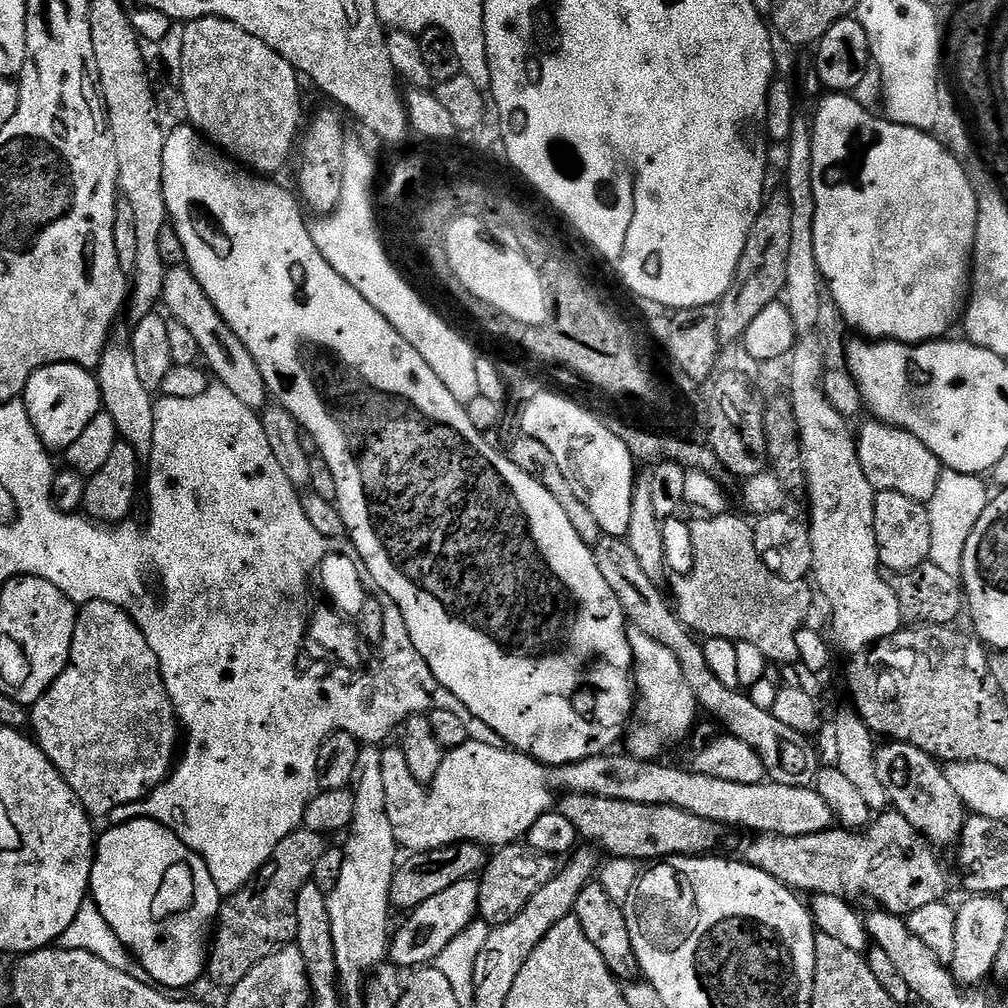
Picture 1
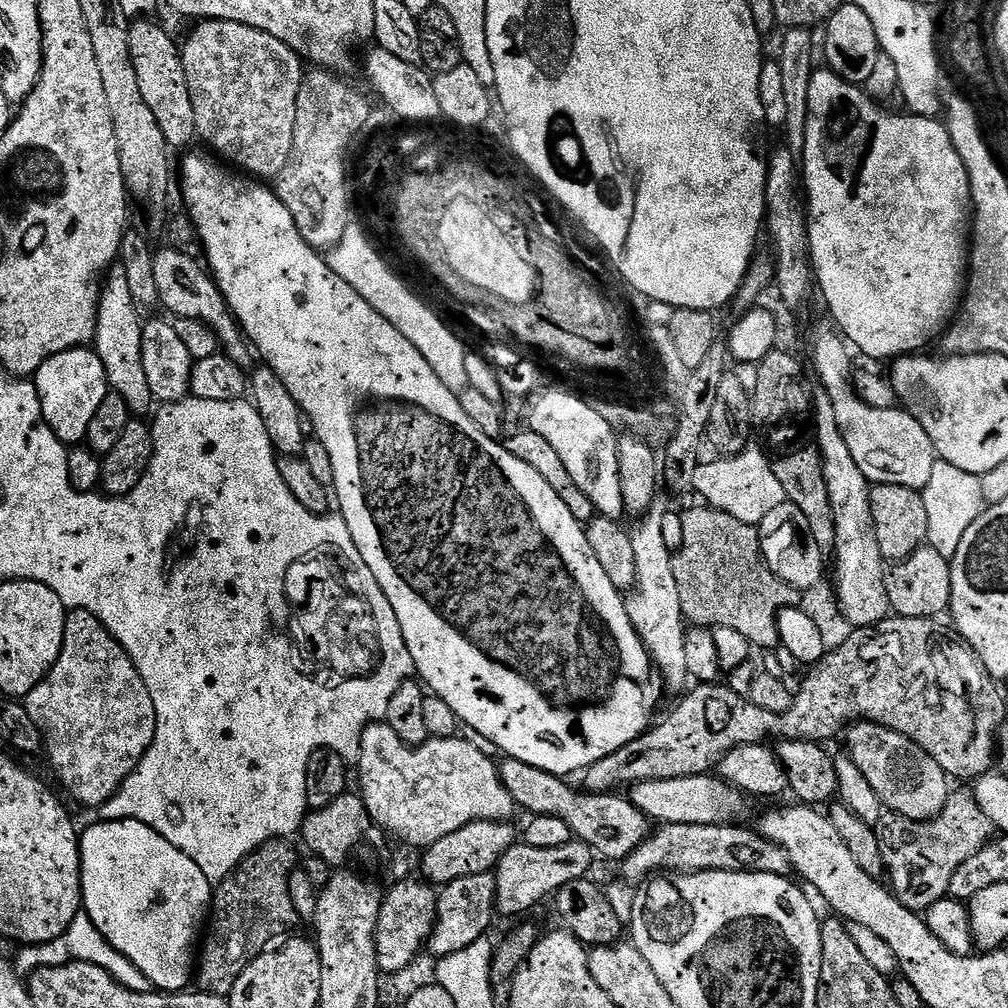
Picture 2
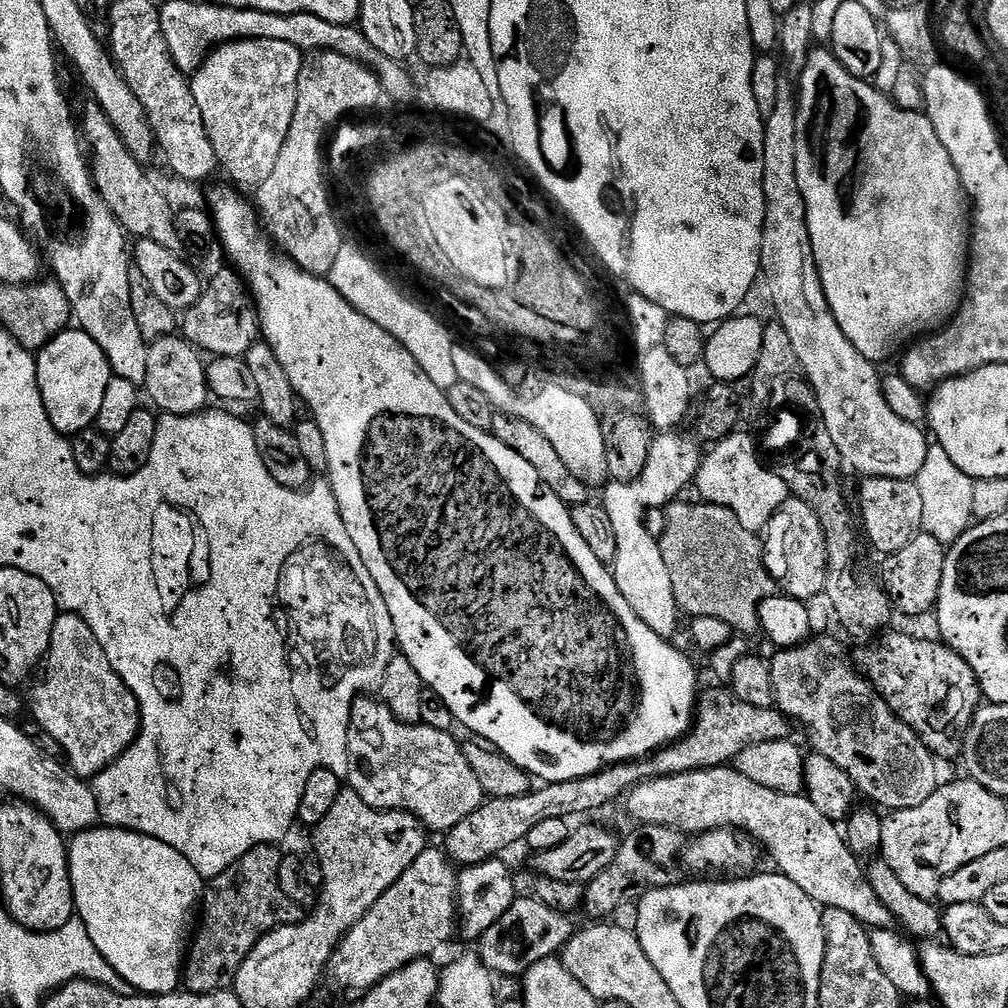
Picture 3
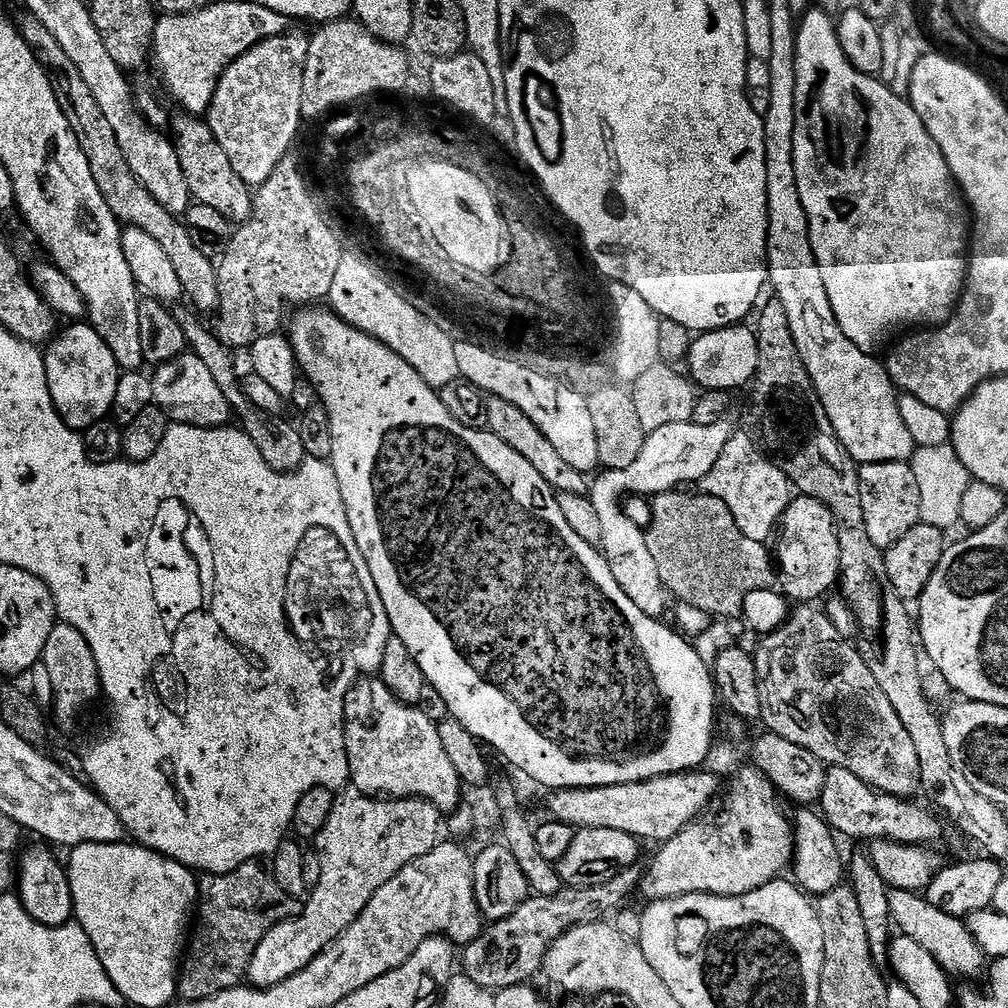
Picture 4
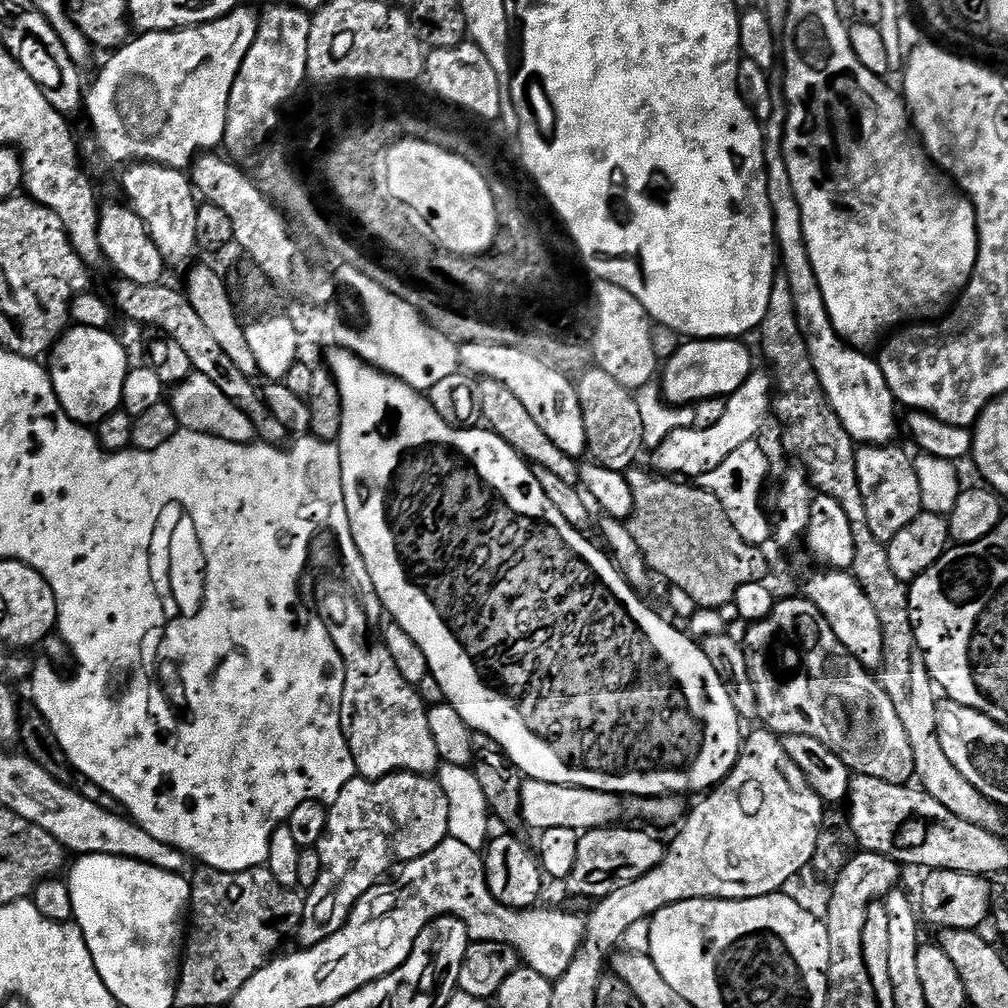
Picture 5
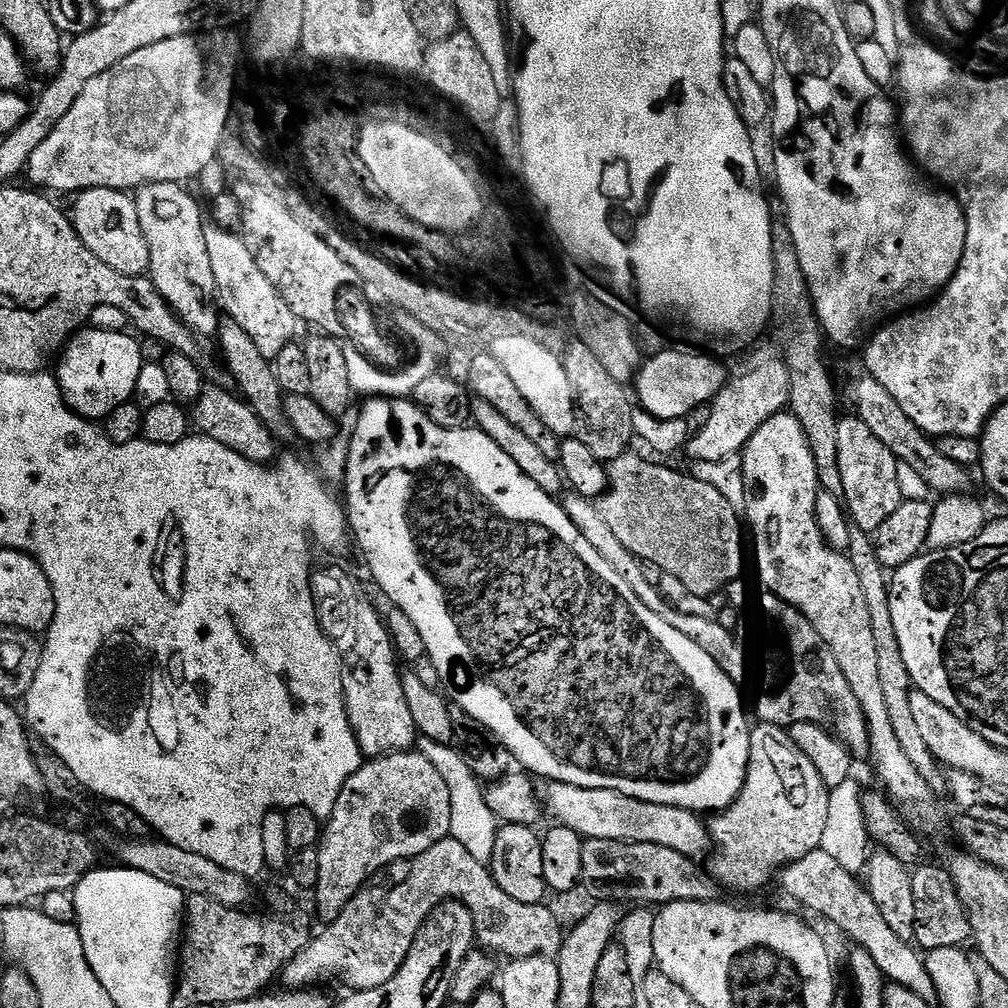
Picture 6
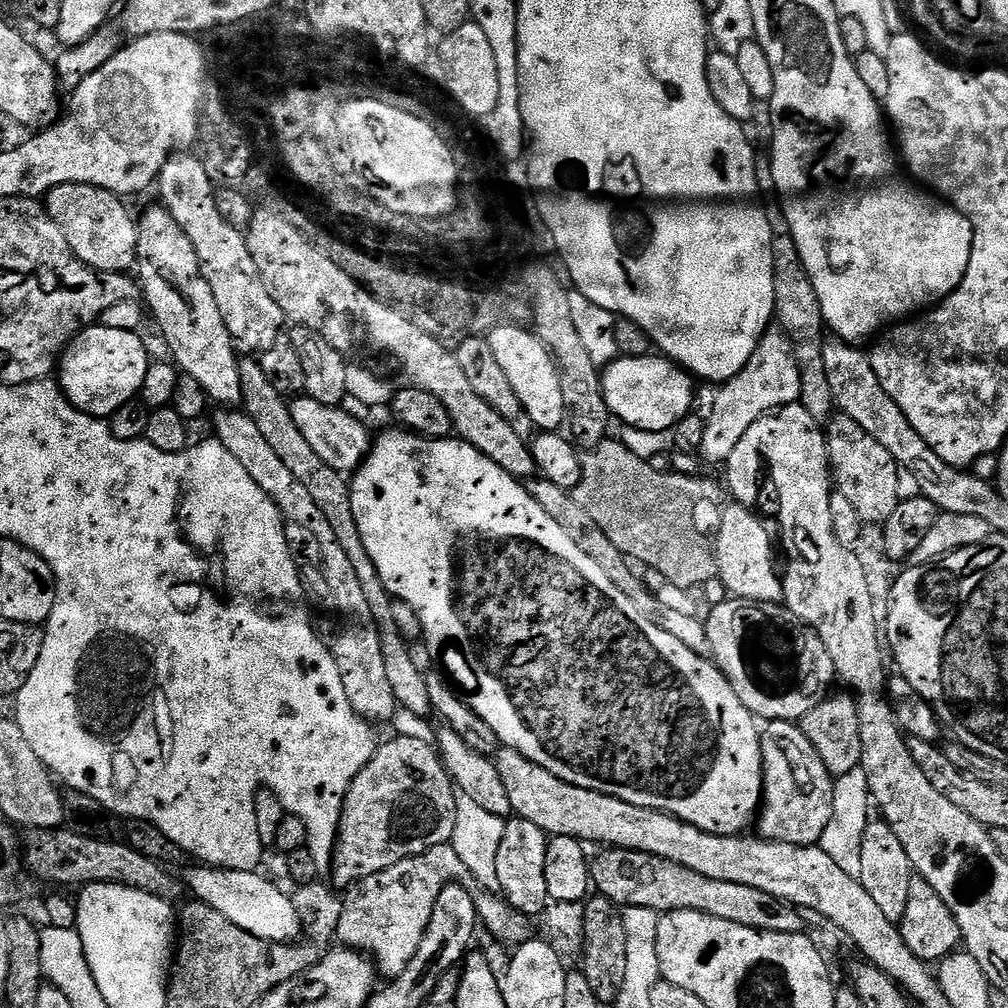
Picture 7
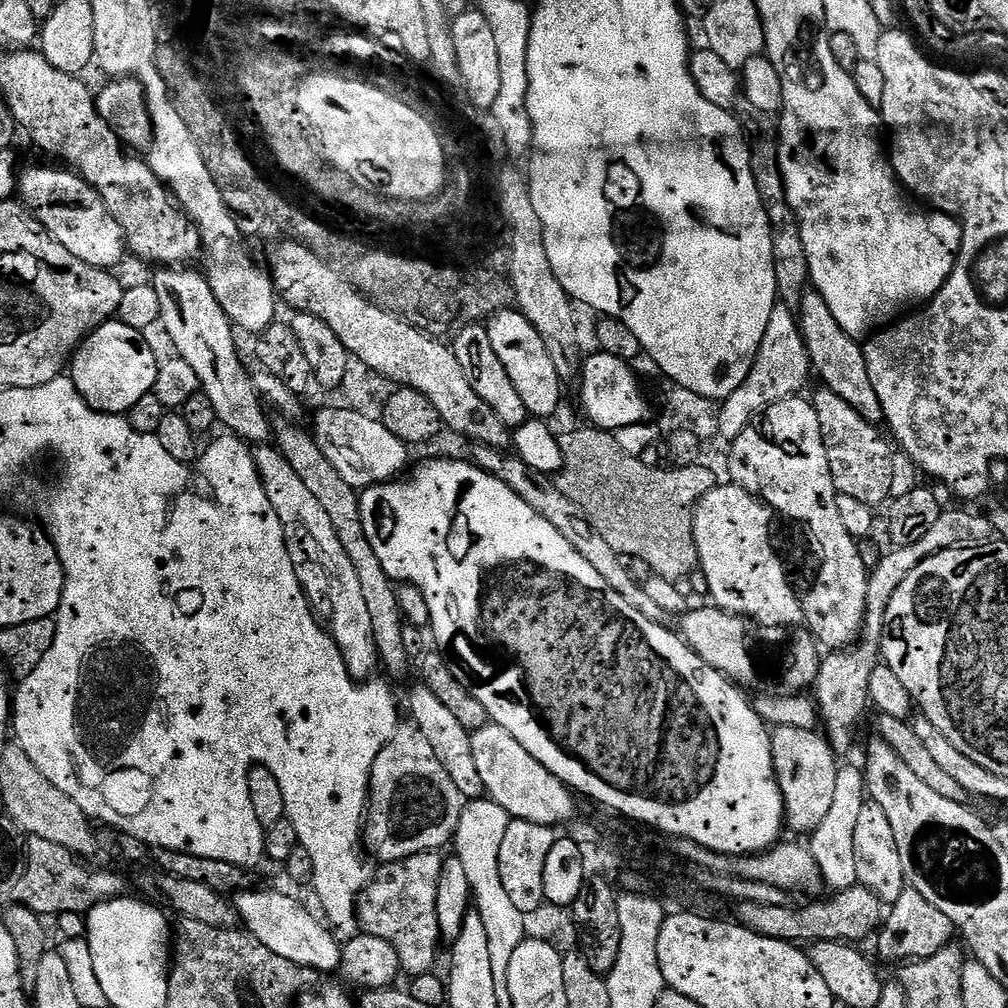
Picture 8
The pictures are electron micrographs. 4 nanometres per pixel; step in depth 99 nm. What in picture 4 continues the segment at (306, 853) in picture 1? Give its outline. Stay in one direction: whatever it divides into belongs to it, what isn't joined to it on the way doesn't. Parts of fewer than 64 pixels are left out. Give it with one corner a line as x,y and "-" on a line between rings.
253,862
238,866
238,870
224,876
204,874
199,877
198,919
178,977
181,1001
205,1000
222,990
237,987
247,977
250,958
254,958
258,942
262,942
269,930
283,920
300,915
301,901
286,894
286,890
282,890
282,886
278,886
272,877
271,871
262,865

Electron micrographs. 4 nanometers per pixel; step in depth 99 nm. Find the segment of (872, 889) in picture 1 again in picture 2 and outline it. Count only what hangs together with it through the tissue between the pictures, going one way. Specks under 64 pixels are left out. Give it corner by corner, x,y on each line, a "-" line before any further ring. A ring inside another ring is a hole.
953,791
943,812
933,820
908,820
904,816
885,814
874,827
892,893
902,906
921,914
948,896
950,878
954,878
958,866
985,848
994,836
990,818
982,814
971,791
-
737,823
731,824
660,824
655,827
638,847
626,859
621,861
621,876
627,883
638,884
652,875
666,870
668,874
683,874
686,872
749,872
750,874
774,874
775,876
788,876
792,872
792,863
774,842
770,842
753,827
738,828

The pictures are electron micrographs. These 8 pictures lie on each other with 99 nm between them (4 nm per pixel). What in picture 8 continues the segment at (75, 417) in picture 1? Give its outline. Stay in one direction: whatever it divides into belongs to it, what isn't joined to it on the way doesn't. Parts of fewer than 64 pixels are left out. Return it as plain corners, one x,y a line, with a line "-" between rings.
118,318
107,320
102,326
85,336
70,361
70,375
78,394
96,412
109,414
126,414
144,396
149,395
156,387
156,370
158,355
148,345
147,335
126,326

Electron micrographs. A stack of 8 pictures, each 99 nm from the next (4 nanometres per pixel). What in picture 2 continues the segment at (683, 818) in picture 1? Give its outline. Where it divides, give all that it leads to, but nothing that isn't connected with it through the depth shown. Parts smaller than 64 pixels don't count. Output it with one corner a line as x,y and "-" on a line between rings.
501,759
498,767
500,781
519,807
521,804
528,814
562,818
562,822
570,826
573,837
589,844
597,857
605,856
608,860
621,862
643,843
650,833
648,817
643,816
632,805
627,795
571,788
567,779
550,774
546,770
538,770
534,766
526,766
526,762
517,760

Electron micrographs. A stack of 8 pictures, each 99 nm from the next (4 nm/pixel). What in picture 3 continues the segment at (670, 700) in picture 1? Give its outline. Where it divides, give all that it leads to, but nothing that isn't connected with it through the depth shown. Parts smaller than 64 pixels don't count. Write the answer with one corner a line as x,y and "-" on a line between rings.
673,430
657,435
650,446
646,470
630,482
609,483
603,489
602,497
606,514
610,514
610,523
614,525
614,538
618,538
616,558
610,565
618,590
622,598
630,602
630,610
634,610
634,614
638,614
638,618
654,630
654,634
665,638
672,638
675,634
682,621
682,613
676,606
674,585
670,583
670,573
662,558
660,541
647,533
644,518
651,508
664,508
673,503
679,497
676,495
695,481
702,459
701,445
691,435
679,434
679,431

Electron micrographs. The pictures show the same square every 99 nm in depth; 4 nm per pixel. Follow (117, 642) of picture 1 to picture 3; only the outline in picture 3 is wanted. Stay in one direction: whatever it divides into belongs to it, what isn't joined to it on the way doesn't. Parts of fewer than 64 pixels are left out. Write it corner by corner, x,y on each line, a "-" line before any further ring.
60,612
59,615
57,615
56,621
54,622
52,637
50,638
46,663
42,668
42,673
43,672
44,681
42,681
32,692
32,704
30,700
30,716
32,712
31,719
40,727
41,732
51,734
51,736
60,743
64,751
63,759
66,761
70,771
85,782
91,781
102,770
109,768
110,765
133,744
136,740
136,735
140,733
140,707
138,706
138,698
134,698
134,694
128,689
126,682
122,682
122,678
118,678
114,666
110,666
110,658
106,658
106,650
102,650
98,638
94,638
94,630
90,630
90,626
86,626
86,622
82,622
80,616
75,616
69,612

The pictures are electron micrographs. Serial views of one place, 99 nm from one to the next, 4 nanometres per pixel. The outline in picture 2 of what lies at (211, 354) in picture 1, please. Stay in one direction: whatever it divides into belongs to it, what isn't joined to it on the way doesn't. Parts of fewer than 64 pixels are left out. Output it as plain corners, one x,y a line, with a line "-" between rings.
167,246
161,248
154,258
154,282
158,286
161,305
165,309
169,308
174,314
173,317
182,320
201,320
216,335
217,345
222,349
223,355
232,359
238,367
251,369
252,360
254,361
253,349
236,317
228,309
228,304
220,293
220,287
206,271
205,265
200,260
186,258
186,254
178,254

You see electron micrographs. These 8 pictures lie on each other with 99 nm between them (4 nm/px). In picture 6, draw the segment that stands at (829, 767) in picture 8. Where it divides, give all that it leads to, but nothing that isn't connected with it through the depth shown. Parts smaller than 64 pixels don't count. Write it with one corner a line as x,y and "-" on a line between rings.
757,723
752,728
752,737
750,738
750,762
746,770
746,782
742,786
742,790
738,794
738,798
731,804
729,808
723,812
717,812
707,821
708,832
711,836
711,845
714,851
707,857
707,871
710,873
711,879
725,889
733,888
736,892
756,892
759,888
764,888
777,875
779,870
793,863
794,861
804,858
806,854
820,848
822,842
822,833
826,831
826,810
828,809
828,793
830,789
822,782
822,774
818,774
818,770
814,770
814,762
810,762
810,758
806,758
806,754
802,754
802,750
798,750
798,746
794,746
791,735
785,729
776,727
775,724

